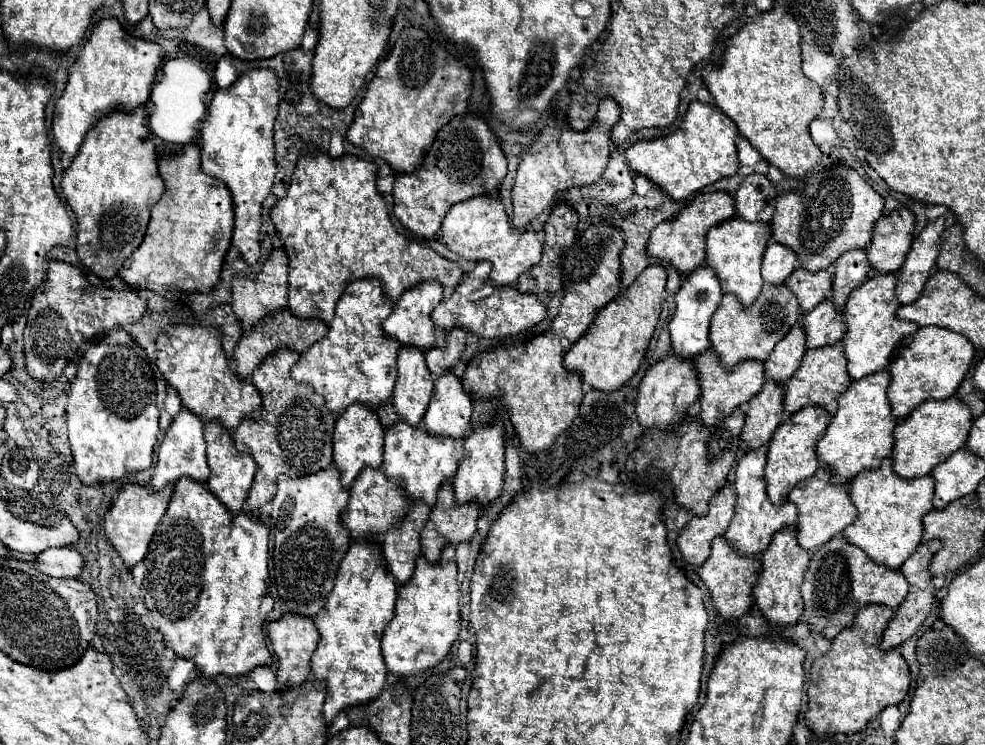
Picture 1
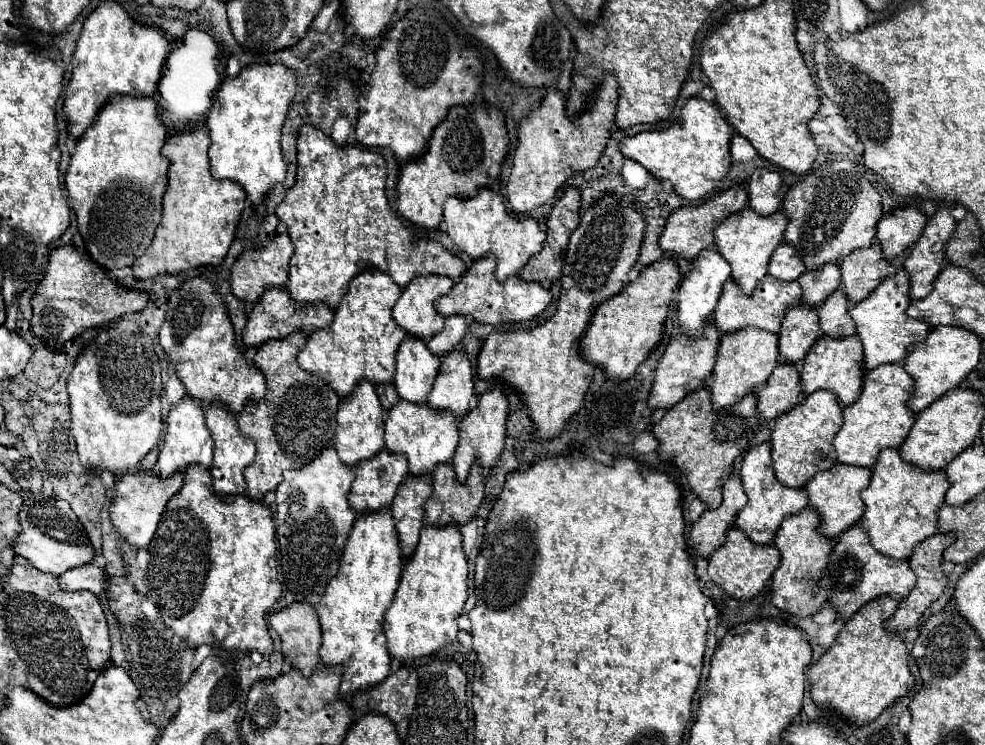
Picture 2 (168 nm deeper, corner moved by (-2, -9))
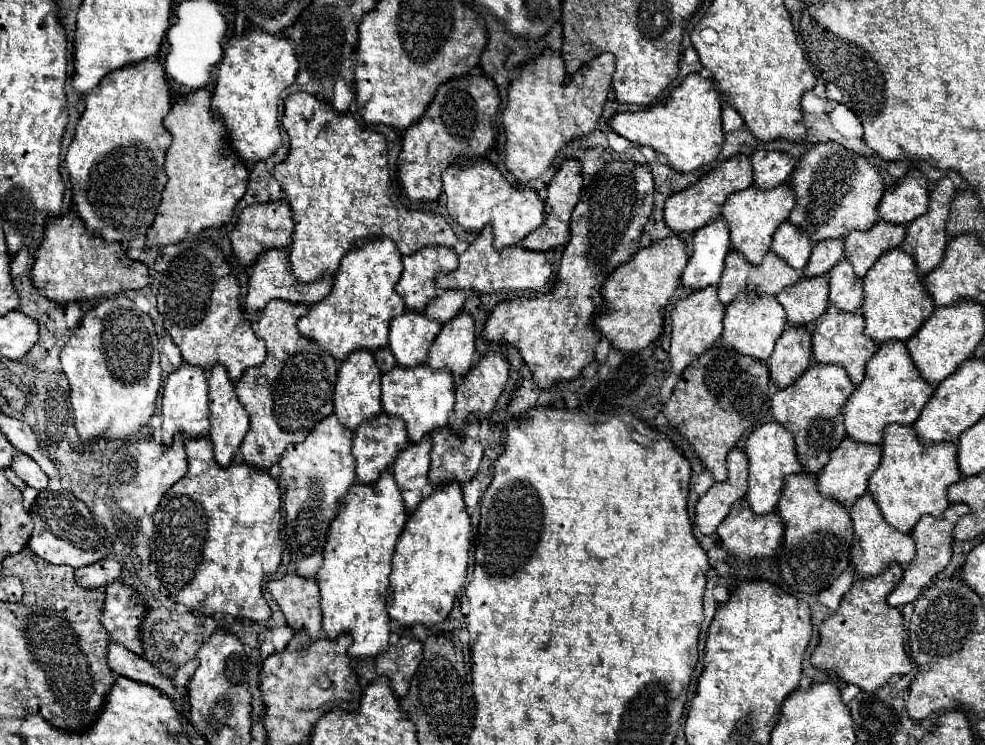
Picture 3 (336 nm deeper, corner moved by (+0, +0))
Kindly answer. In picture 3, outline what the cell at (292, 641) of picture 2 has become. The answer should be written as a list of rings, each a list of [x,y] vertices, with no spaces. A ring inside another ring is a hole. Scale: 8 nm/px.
[[[288,573],[282,579],[272,579],[268,591],[284,611],[288,627],[294,631],[308,631],[310,639],[320,639],[322,611],[316,579],[304,579]]]

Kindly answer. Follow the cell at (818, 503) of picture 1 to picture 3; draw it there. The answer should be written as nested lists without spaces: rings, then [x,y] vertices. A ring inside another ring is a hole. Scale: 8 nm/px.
[[[846,437],[840,443],[840,447],[836,447],[836,451],[832,451],[828,465],[818,475],[820,493],[826,497],[832,497],[832,499],[840,499],[840,503],[844,503],[844,505],[852,505],[860,495],[866,493],[868,479],[870,479],[872,471],[880,465],[880,457],[882,457],[882,445],[868,447],[868,443],[852,443],[852,439]]]

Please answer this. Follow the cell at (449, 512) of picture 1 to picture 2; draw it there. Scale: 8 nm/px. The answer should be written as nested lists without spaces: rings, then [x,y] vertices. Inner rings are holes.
[[[440,464],[436,470],[434,470],[434,476],[432,476],[432,488],[434,488],[434,494],[432,498],[426,502],[424,510],[426,510],[426,524],[428,526],[448,526],[448,524],[454,524],[454,526],[464,526],[466,522],[470,522],[478,508],[480,508],[480,502],[484,498],[484,482],[483,482],[483,469],[480,466],[472,466],[470,470],[470,476],[466,480],[466,484],[460,484],[454,476],[454,470],[450,464]]]

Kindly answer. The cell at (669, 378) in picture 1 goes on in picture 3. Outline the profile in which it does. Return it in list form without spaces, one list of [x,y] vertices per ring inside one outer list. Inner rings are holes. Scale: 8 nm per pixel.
[[[704,287],[696,293],[692,293],[686,299],[680,299],[672,309],[672,341],[670,341],[670,361],[672,371],[682,373],[696,357],[700,357],[708,347],[716,343],[716,339],[722,335],[722,317],[724,317],[724,305],[720,303],[716,295],[716,287]]]

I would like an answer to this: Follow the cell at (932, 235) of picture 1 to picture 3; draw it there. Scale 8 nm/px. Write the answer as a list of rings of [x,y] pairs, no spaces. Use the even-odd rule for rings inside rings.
[[[948,177],[940,179],[940,181],[934,185],[934,189],[930,191],[928,213],[916,217],[916,219],[908,225],[908,233],[906,233],[906,239],[902,241],[900,249],[906,251],[910,257],[914,257],[920,275],[930,273],[932,269],[936,269],[936,267],[942,263],[944,249],[946,249],[946,243],[948,243],[948,237],[946,237],[946,219],[948,219],[948,209],[950,209],[950,201],[952,201],[954,193],[956,193],[954,183],[952,183]]]

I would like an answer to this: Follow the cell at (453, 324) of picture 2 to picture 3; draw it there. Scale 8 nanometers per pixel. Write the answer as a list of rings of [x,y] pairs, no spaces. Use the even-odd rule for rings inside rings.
[[[438,291],[438,293],[440,295],[436,295],[436,299],[432,299],[432,303],[428,303],[424,313],[430,319],[446,323],[454,315],[460,313],[460,309],[466,301],[466,291]]]

